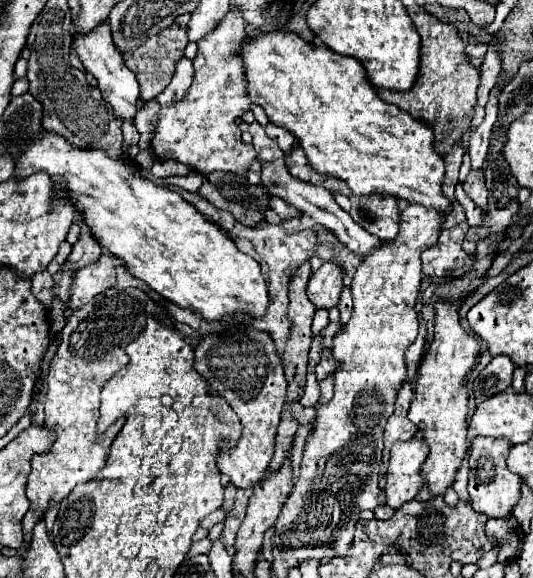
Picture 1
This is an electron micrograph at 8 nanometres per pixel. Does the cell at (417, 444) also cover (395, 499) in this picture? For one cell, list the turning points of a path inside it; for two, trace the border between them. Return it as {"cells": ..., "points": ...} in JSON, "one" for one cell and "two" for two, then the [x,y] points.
{"cells":"one","points":[[396,465],[396,494]]}

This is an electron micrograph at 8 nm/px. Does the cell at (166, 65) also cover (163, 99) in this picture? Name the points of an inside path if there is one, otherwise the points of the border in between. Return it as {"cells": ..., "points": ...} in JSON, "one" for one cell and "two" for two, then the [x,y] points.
{"cells":"two","points":[[156,98],[172,80],[172,77],[176,72],[178,61],[180,61],[180,59],[185,58]]}

